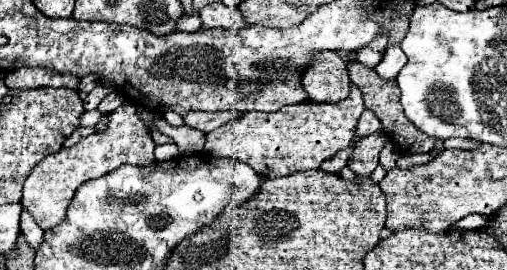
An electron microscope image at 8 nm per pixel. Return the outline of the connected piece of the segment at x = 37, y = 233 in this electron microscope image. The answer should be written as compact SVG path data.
M22 211L22 233L26 237L26 241L30 245L34 245L34 249L38 249L38 245L42 245L44 241L44 231L34 223L34 219L28 215L28 211Z

